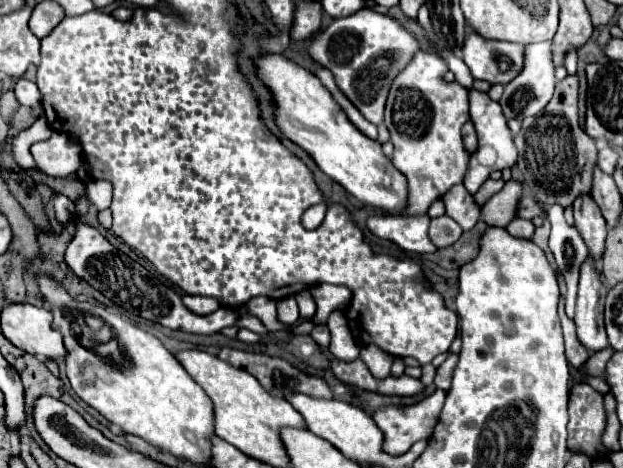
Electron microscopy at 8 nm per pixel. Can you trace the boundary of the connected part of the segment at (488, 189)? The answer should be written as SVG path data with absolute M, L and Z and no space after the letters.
M500 178L500 180L486 180L486 182L480 186L480 190L474 194L476 202L478 202L480 206L484 206L488 198L492 198L496 192L502 190L502 186L504 186L504 180L502 180L502 178Z

